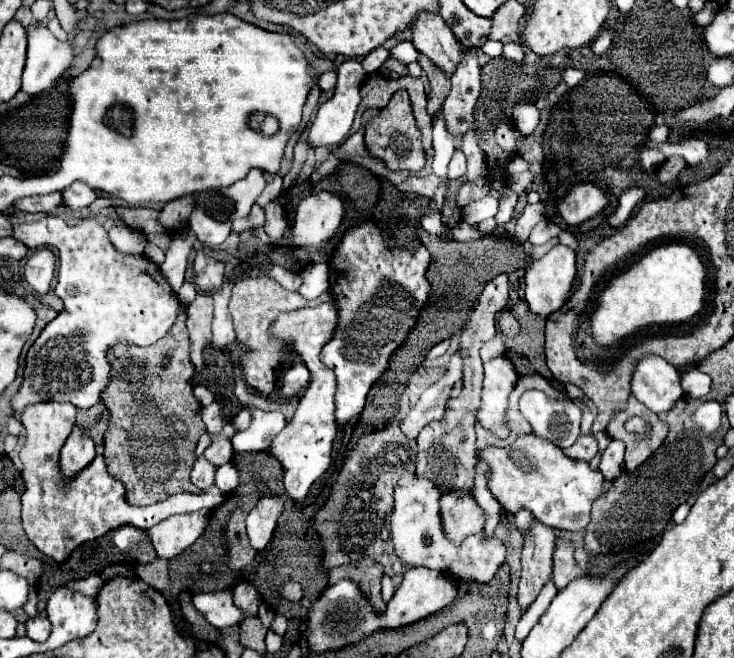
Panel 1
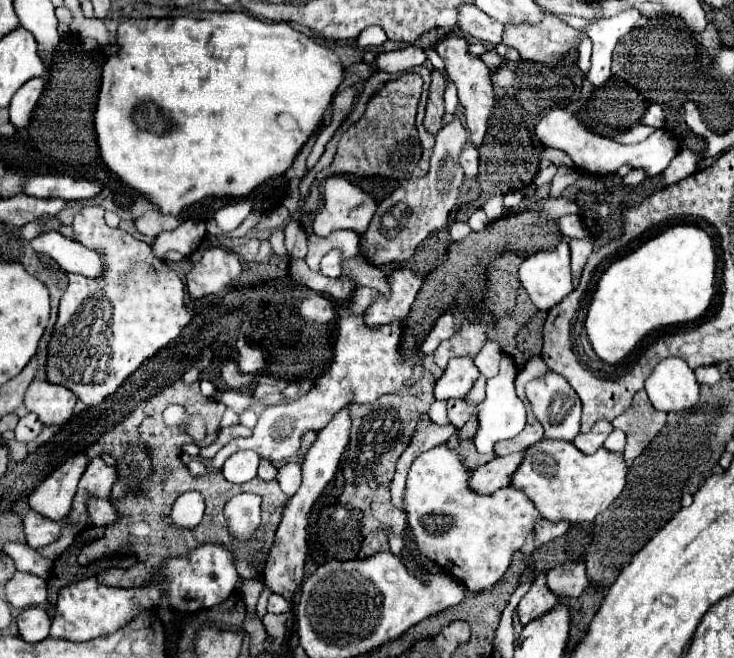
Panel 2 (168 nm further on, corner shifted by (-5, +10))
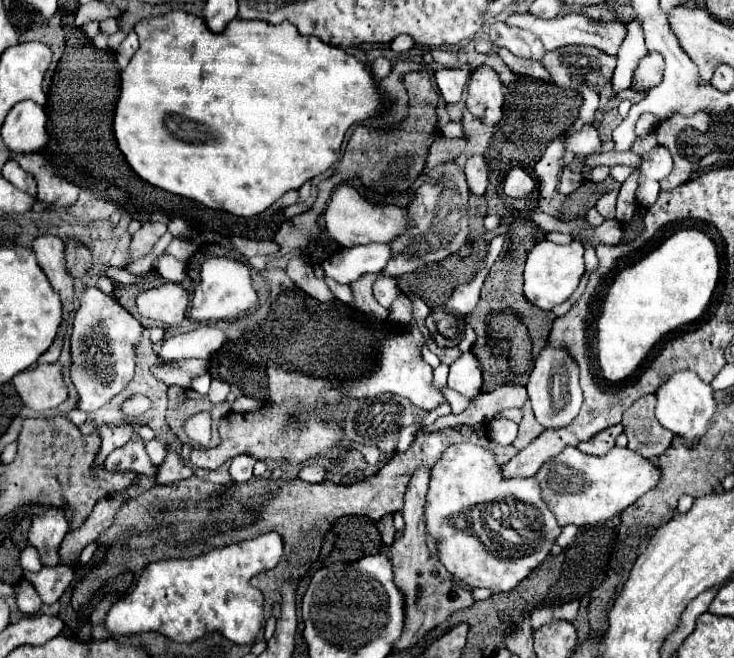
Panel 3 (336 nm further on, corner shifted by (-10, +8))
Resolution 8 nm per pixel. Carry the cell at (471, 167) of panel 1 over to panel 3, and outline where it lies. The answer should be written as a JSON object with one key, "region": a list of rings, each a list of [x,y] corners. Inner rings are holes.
{"region":[[[479,66],[467,82],[467,110],[483,124],[493,126],[503,114],[503,92],[497,72],[489,66]]]}

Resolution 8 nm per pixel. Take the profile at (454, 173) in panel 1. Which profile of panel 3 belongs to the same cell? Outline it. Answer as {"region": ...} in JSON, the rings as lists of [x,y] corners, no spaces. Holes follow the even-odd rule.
{"region":[[[471,156],[465,164],[465,176],[473,194],[483,194],[487,188],[487,164],[483,156]]]}

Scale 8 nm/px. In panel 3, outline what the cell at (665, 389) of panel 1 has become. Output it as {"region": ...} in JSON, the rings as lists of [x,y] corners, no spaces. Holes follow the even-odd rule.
{"region":[[[679,370],[673,376],[669,376],[655,392],[657,406],[655,414],[661,426],[669,428],[673,434],[685,438],[685,440],[697,440],[707,434],[707,426],[715,412],[715,400],[713,390],[709,384],[705,384],[695,372],[691,370]]]}

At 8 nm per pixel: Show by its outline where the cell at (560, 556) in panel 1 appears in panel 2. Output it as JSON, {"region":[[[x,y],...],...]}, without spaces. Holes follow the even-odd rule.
{"region":[[[566,562],[562,568],[554,568],[546,576],[546,586],[552,594],[558,596],[558,600],[572,600],[578,598],[584,588],[588,586],[586,578],[586,566],[582,562]]]}

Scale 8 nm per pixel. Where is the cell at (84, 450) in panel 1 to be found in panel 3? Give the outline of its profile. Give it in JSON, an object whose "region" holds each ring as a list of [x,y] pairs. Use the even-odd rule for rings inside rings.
{"region":[[[41,506],[41,512],[33,516],[29,530],[29,542],[39,550],[45,566],[59,564],[59,544],[69,530],[65,510],[59,506]]]}

